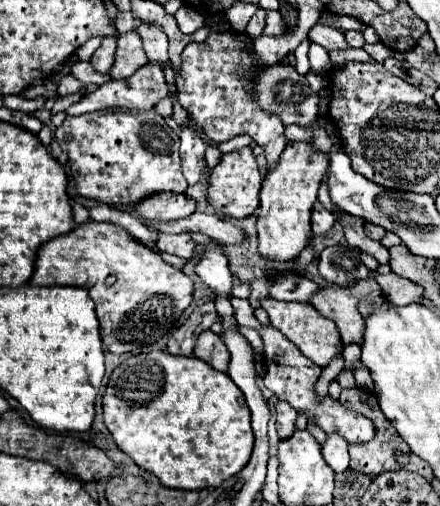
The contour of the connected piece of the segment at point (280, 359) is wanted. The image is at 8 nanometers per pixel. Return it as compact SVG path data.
M231 297L231 305L235 309L237 323L253 327L263 339L263 353L265 353L263 361L267 365L267 373L263 375L263 383L271 393L277 395L277 399L287 401L299 413L307 415L307 419L313 421L317 427L321 427L327 435L335 433L335 435L347 439L349 443L365 443L365 441L371 441L375 437L375 425L369 417L363 417L361 413L345 407L339 399L333 399L331 395L319 397L315 393L315 383L321 375L319 365L315 365L311 359L303 357L303 353L295 345L291 345L291 341L287 337L283 337L283 333L279 333L279 329L275 329L273 325L261 325L257 321L257 317L253 315L253 307L249 305L247 299Z

